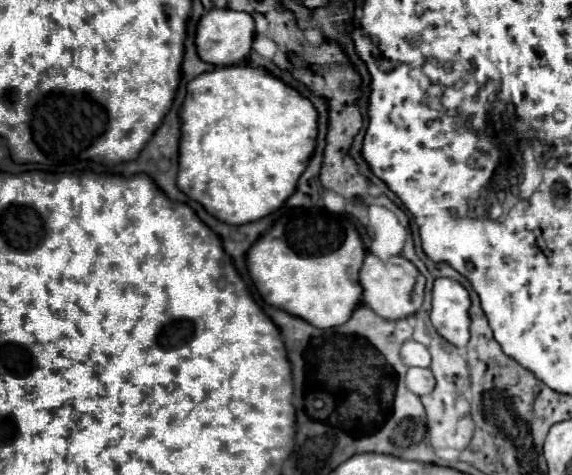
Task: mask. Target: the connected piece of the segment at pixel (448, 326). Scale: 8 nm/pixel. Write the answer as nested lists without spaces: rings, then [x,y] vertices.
[[[440,277],[432,291],[432,325],[436,331],[456,347],[466,347],[470,339],[470,295],[454,279]]]

